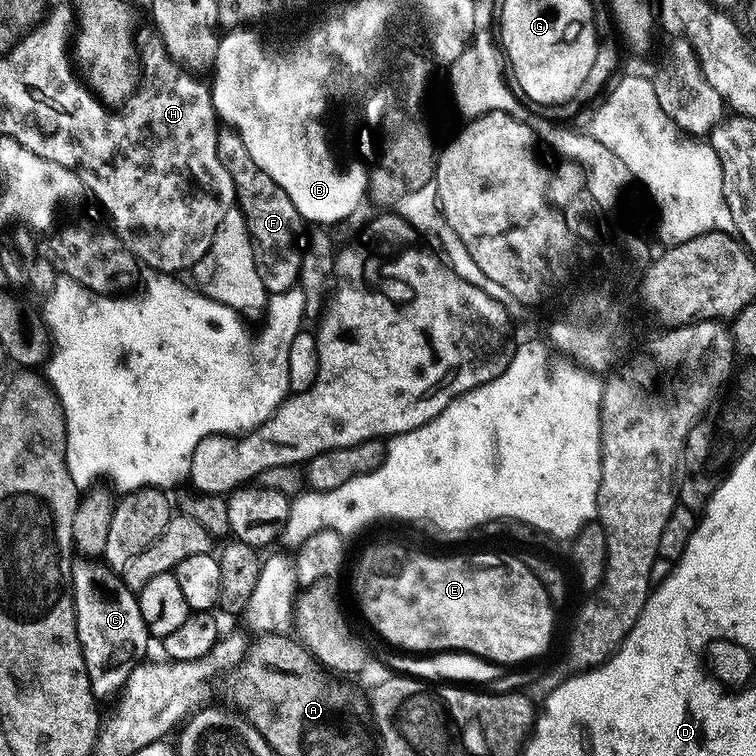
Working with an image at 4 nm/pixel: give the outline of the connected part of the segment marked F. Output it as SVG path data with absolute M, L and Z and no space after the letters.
M224 126L217 134L218 162L226 166L226 174L236 187L236 204L244 216L248 233L254 246L254 262L258 266L258 278L262 278L265 293L284 292L287 288L297 287L300 268L303 266L305 253L300 252L300 235L306 228L301 220L290 194L278 186L278 182L250 158L250 150L242 138L231 128Z

